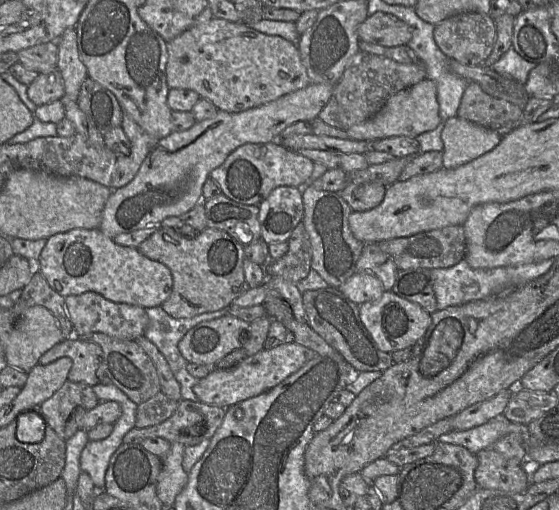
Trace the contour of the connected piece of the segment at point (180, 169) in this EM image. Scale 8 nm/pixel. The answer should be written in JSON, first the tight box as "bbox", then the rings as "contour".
{"bbox":[100,84,333,239],"contour":[[[310,84],[242,112],[218,111],[214,117],[197,121],[185,131],[172,132],[159,139],[132,181],[110,194],[102,211],[100,231],[112,239],[122,233],[159,225],[167,217],[190,211],[202,202],[202,187],[211,171],[230,153],[243,144],[277,141],[291,124],[318,118],[332,95],[333,85]]]}

